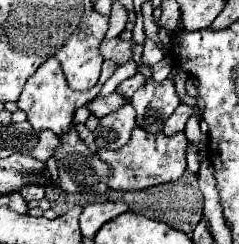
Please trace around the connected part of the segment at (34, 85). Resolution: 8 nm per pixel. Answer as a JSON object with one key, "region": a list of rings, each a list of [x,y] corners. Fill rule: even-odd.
{"region":[[[47,58],[37,68],[37,72],[27,80],[27,84],[25,84],[25,88],[23,88],[23,92],[21,92],[19,100],[17,100],[17,106],[27,114],[27,120],[35,130],[53,130],[55,134],[65,134],[73,124],[75,110],[79,106],[83,106],[83,104],[89,104],[93,98],[97,98],[101,86],[111,78],[111,74],[115,70],[117,70],[117,64],[113,60],[105,60],[99,82],[87,92],[75,92],[75,90],[71,90],[67,86],[67,80],[65,80],[65,74],[63,74],[63,70],[59,66],[59,60]]]}

